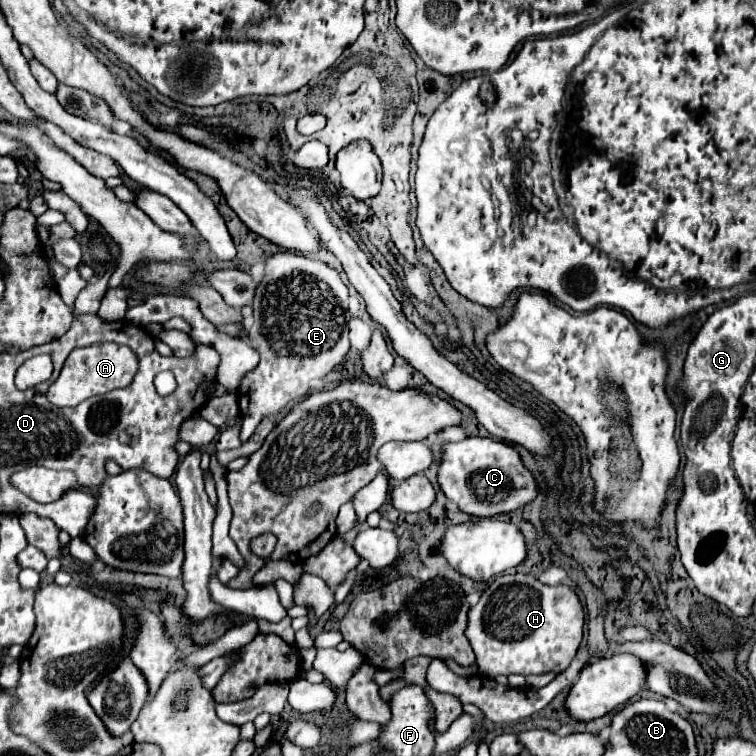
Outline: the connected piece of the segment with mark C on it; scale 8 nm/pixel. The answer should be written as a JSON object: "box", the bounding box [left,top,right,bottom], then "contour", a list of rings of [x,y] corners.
{"box":[438,437,540,517],"contour":[[[466,437],[464,441],[448,443],[444,447],[438,483],[450,501],[474,517],[512,513],[532,503],[540,493],[534,475],[524,467],[516,447],[490,437]]]}

